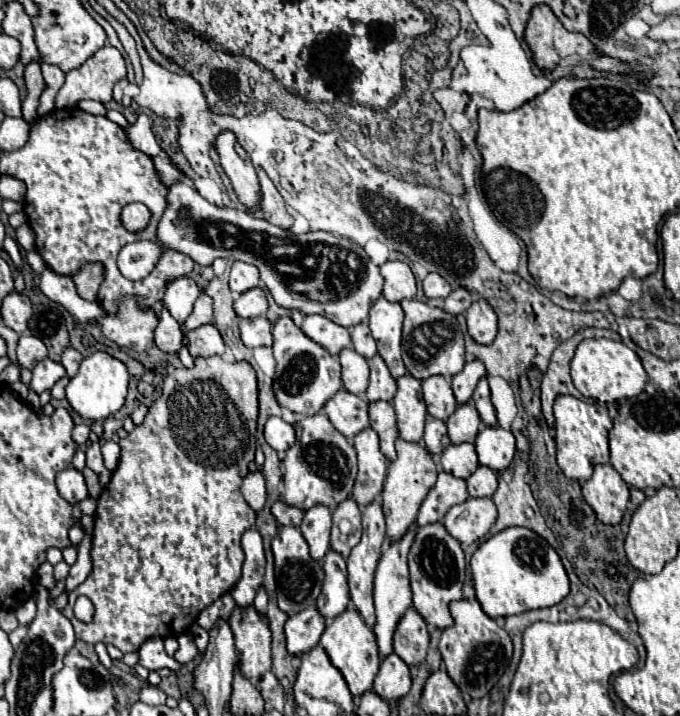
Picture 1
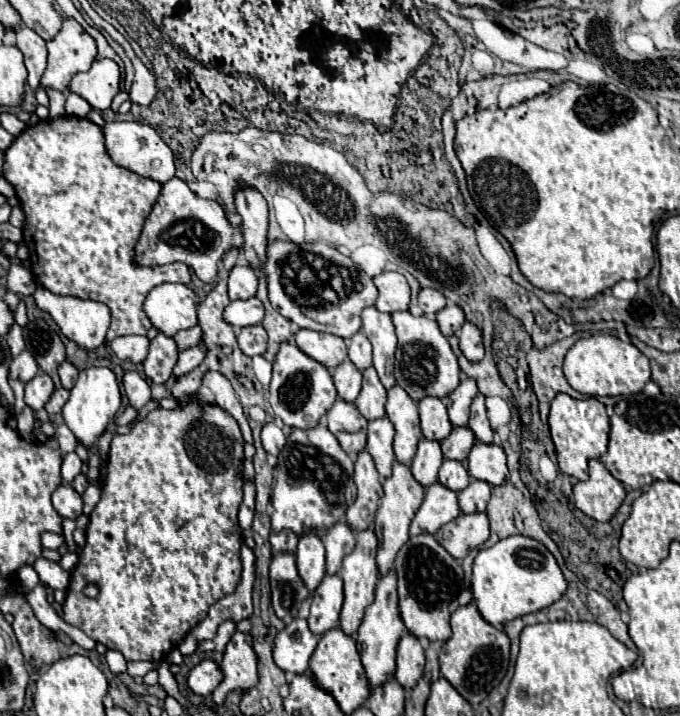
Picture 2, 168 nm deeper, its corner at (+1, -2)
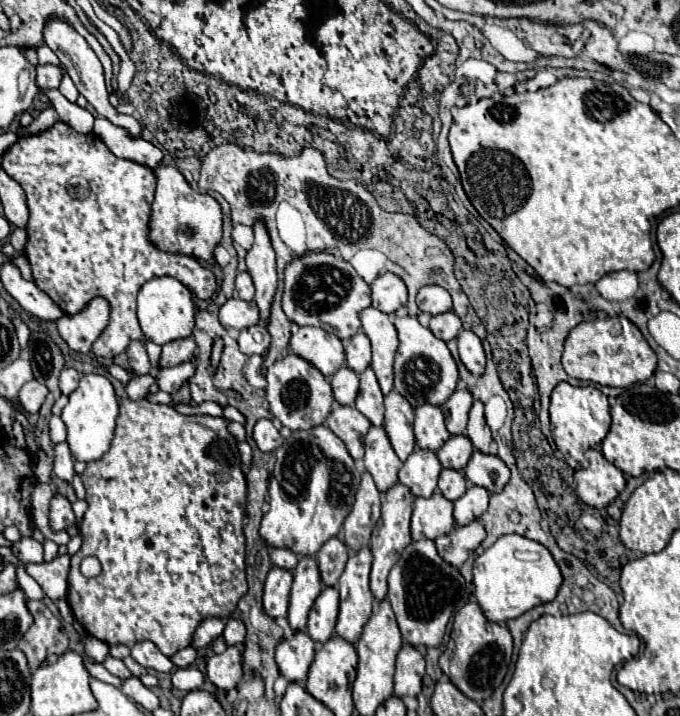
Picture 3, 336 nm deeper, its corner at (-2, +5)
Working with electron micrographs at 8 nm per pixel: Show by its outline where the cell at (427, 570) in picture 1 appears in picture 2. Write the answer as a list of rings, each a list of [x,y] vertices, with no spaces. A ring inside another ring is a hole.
[[[430,534],[412,536],[396,556],[396,578],[398,578],[398,610],[406,630],[416,638],[448,640],[450,616],[458,608],[460,584],[464,580],[464,572],[460,564],[434,540]]]

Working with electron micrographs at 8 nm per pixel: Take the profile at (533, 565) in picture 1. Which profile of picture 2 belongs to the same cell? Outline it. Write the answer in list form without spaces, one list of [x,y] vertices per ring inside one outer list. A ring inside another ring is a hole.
[[[508,536],[474,558],[472,594],[482,618],[494,626],[548,608],[566,590],[566,580],[548,548],[526,536]]]

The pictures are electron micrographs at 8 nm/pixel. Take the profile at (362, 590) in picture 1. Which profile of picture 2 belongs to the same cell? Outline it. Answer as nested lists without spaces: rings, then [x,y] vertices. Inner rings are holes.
[[[374,530],[358,532],[356,534],[356,548],[342,562],[340,578],[344,582],[344,606],[340,612],[340,630],[348,636],[356,634],[356,630],[364,618],[366,606],[370,606],[374,600],[374,590],[376,590],[376,582],[378,582],[378,570],[376,570],[376,560],[374,560],[376,550],[378,550],[378,540],[376,540]]]

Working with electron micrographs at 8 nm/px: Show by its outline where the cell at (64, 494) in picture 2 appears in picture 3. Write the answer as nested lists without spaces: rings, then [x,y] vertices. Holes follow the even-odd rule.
[[[55,495],[51,499],[51,507],[49,507],[49,519],[51,519],[51,529],[53,531],[61,531],[67,529],[69,525],[75,525],[75,513],[71,509],[71,503],[65,495]]]

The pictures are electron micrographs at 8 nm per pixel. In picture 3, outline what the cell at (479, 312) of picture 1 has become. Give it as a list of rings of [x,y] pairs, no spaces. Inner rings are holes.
[[[463,329],[457,339],[459,339],[459,355],[463,365],[471,373],[481,375],[485,371],[485,351],[483,351],[481,339],[469,329]]]

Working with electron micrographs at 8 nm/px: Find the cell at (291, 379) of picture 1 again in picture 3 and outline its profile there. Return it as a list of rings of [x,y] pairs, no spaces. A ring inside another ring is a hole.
[[[289,353],[267,369],[267,401],[271,413],[291,431],[313,429],[317,425],[323,425],[329,415],[333,405],[333,389],[317,367],[313,367],[303,357]]]

